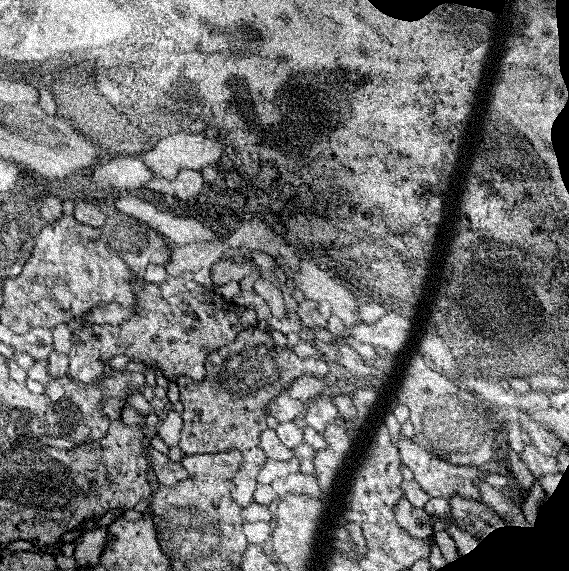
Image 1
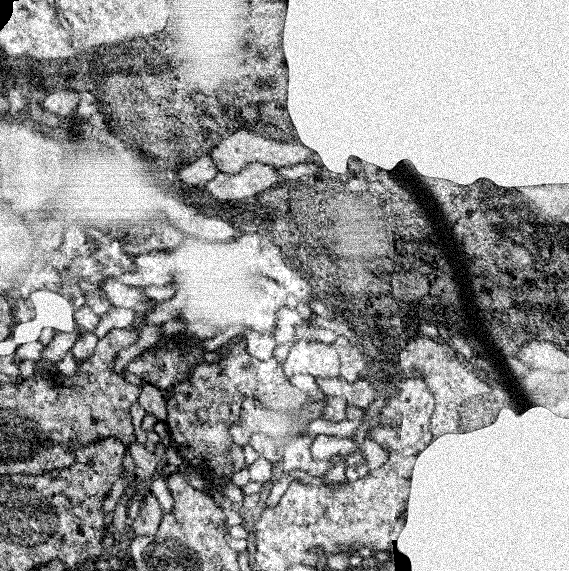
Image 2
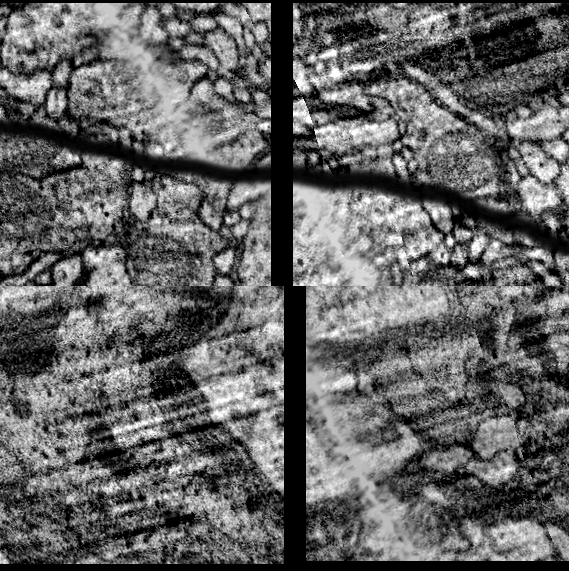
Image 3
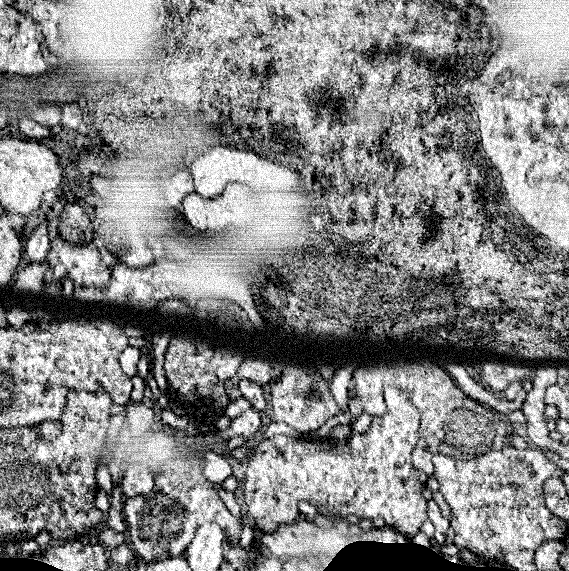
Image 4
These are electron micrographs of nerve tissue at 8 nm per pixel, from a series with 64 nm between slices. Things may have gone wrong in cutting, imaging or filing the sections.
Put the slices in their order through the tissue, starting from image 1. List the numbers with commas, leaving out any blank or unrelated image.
1, 3, 2, 4

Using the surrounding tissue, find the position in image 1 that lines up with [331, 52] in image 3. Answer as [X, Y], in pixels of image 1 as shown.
[376, 330]

